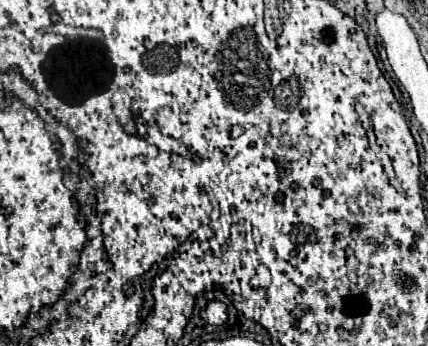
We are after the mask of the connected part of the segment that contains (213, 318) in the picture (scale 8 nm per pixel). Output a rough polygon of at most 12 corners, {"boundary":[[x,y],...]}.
{"boundary":[[209,300],[199,316],[207,324],[225,324],[227,306]]}

